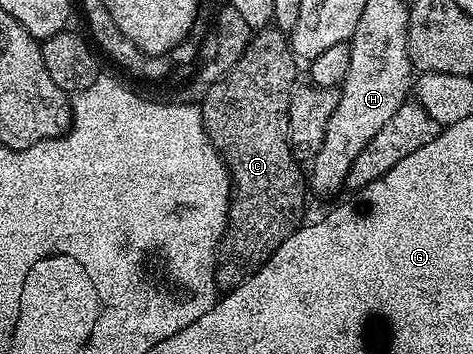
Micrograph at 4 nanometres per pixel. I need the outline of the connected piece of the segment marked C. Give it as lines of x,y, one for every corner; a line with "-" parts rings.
276,28
256,31
235,68
231,68
227,77
220,78
199,103
207,136
213,141
231,179
228,225
221,235
221,243
217,245
215,280
218,291
234,290
243,279
252,276
263,264
267,264
275,248
279,248
279,244
283,244
283,240
287,240
287,236
302,225
307,182
303,177
302,163
293,157
287,136
289,96
298,81
297,66
298,59
293,57
289,39
283,31

